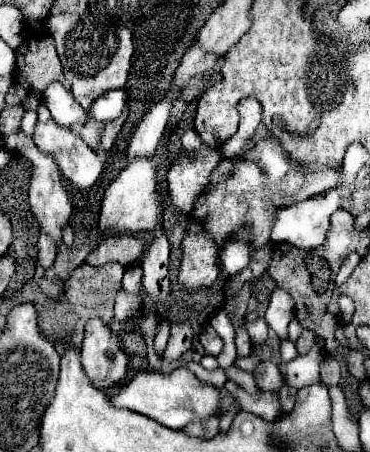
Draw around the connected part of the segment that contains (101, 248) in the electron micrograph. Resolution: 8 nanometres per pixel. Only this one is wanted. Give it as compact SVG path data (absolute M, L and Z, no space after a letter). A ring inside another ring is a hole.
M110 235L106 237L88 257L88 265L106 265L106 263L120 263L130 265L142 253L142 241L132 235Z

